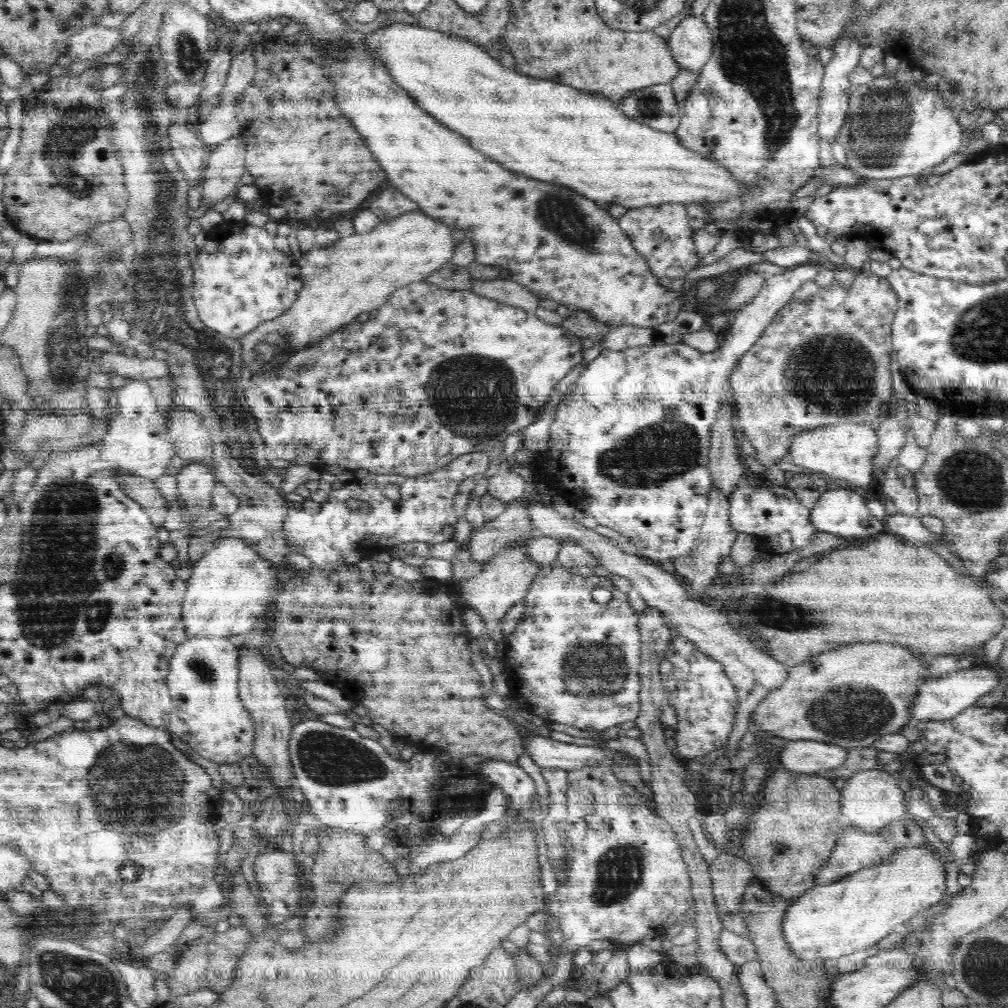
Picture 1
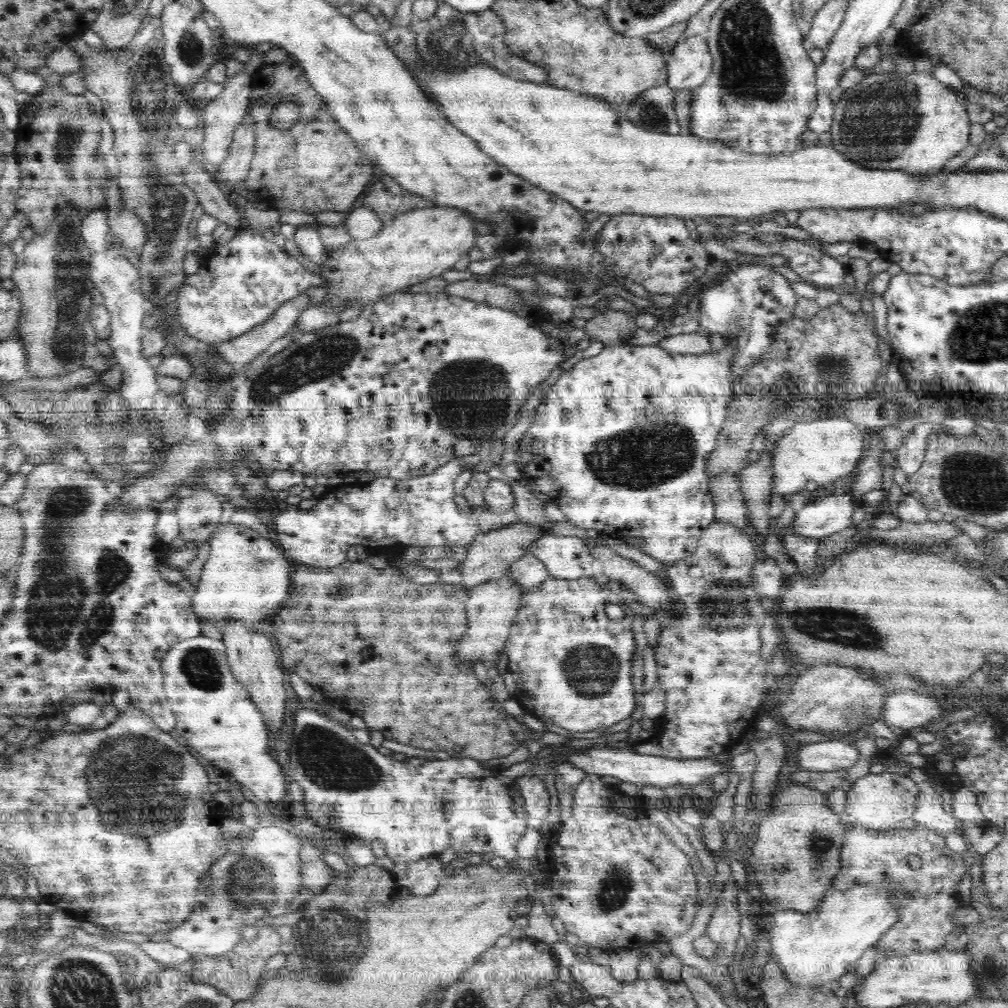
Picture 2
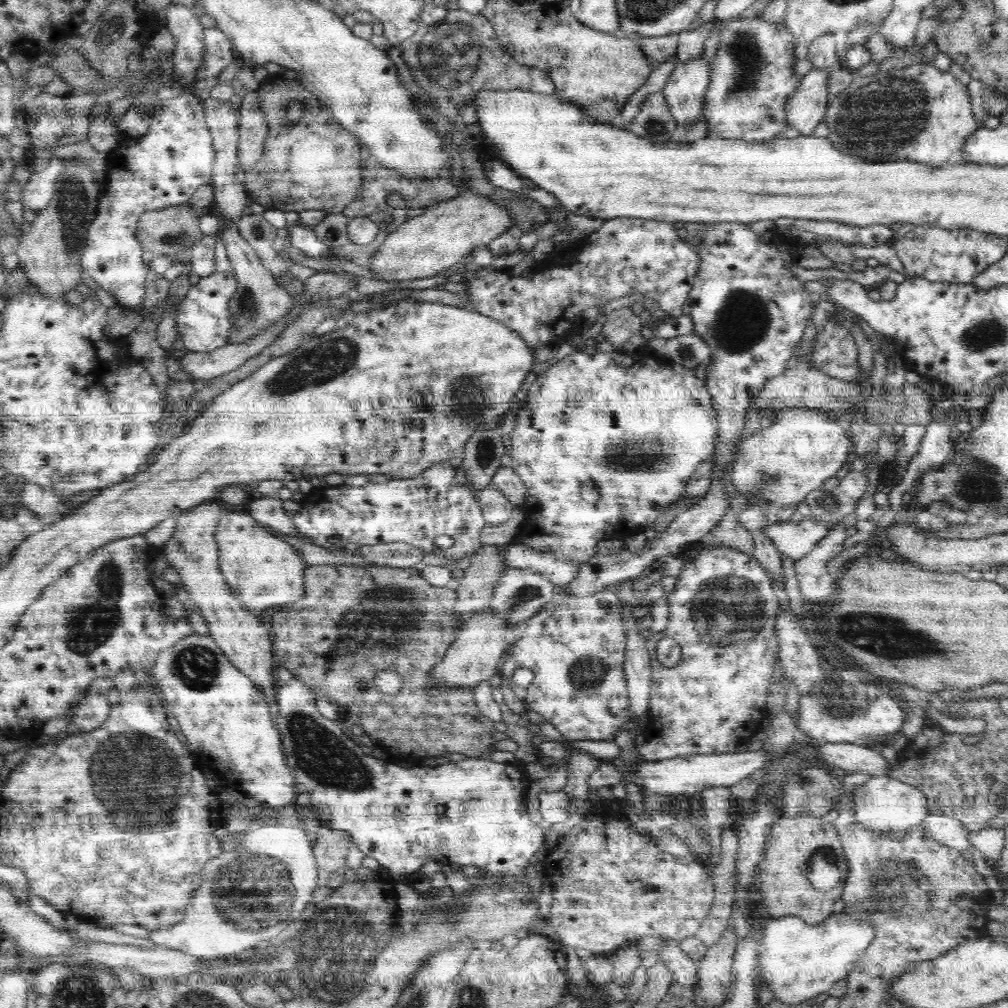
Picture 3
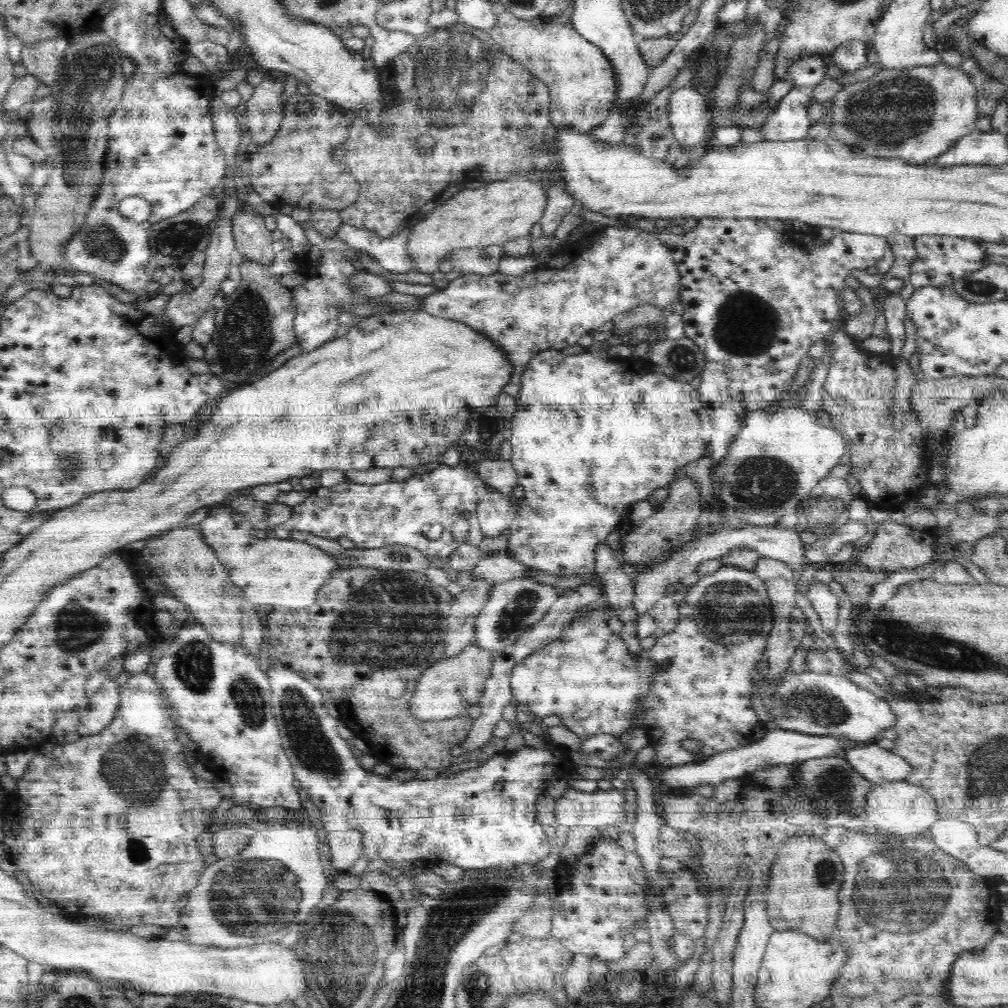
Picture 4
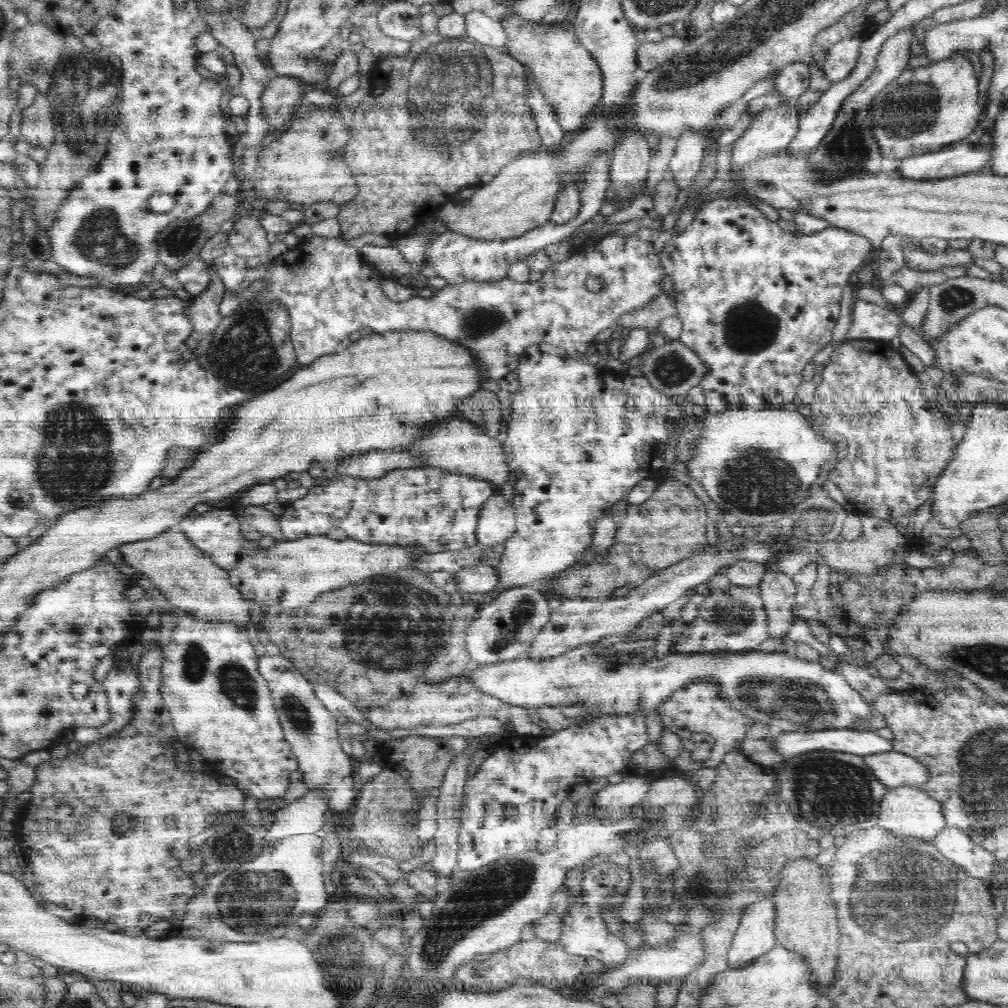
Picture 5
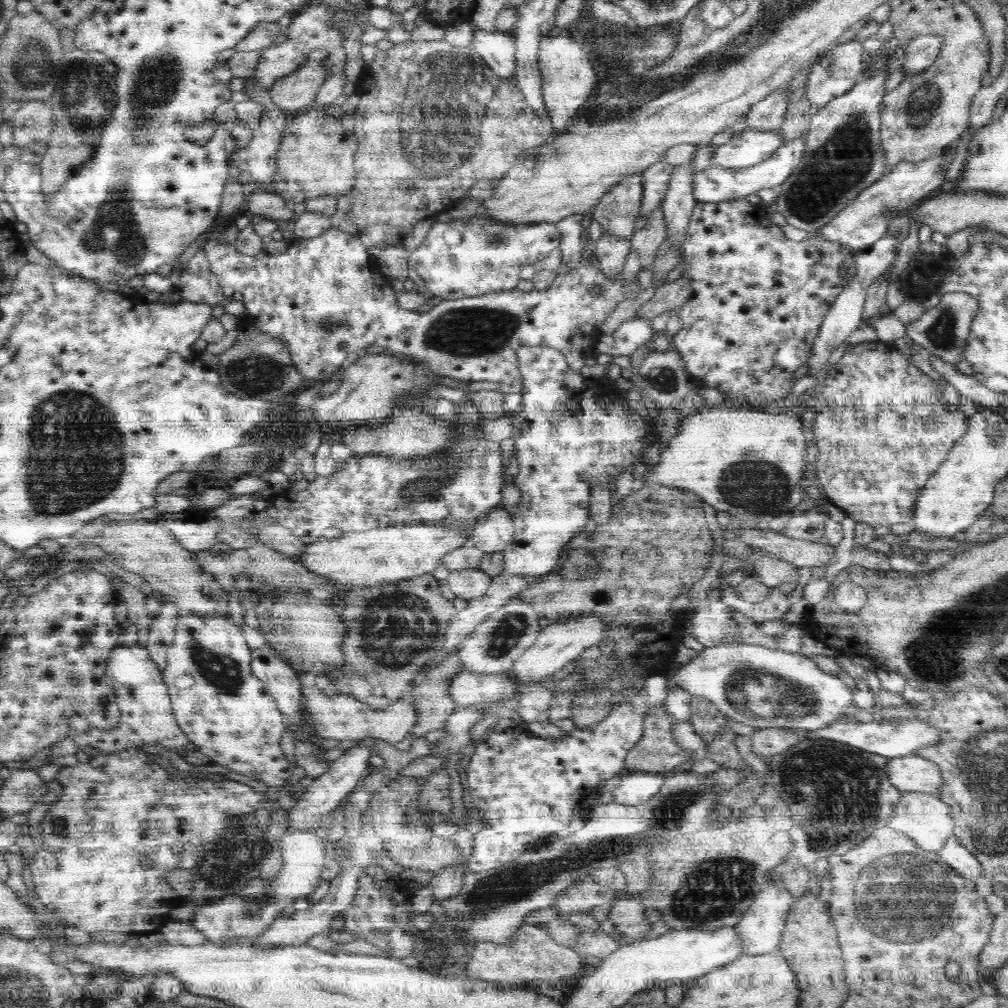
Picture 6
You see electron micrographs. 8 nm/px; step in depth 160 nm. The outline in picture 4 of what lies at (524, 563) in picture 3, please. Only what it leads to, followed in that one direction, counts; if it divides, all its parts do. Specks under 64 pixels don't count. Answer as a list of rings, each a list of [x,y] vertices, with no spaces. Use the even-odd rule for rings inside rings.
[[[500,550],[495,554],[488,554],[480,559],[480,562],[472,569],[473,578],[485,580],[489,584],[498,584],[516,578],[522,578],[531,574],[532,568],[524,566],[519,560],[510,558],[506,550]]]

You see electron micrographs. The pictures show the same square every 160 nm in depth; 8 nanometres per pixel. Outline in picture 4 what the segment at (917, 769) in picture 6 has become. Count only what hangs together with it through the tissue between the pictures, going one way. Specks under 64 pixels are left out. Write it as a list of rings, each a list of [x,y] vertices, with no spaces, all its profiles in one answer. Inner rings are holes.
[[[877,741],[871,744],[854,745],[843,754],[852,768],[874,785],[904,781],[904,778],[908,778],[912,772],[912,766],[904,758],[882,748]]]

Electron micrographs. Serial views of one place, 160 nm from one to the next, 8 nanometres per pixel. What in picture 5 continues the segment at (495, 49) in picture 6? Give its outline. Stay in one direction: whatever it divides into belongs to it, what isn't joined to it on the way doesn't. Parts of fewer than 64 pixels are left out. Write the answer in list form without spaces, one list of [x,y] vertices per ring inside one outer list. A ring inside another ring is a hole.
[[[472,11],[465,16],[467,36],[478,44],[497,48],[503,54],[509,54],[506,42],[508,35],[501,21],[488,17],[481,11]]]

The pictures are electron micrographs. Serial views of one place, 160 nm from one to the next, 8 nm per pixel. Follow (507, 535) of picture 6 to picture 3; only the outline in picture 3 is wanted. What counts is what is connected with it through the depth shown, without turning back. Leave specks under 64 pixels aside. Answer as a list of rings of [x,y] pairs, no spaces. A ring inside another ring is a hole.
[[[490,484],[478,491],[477,499],[480,503],[485,524],[502,524],[511,517],[516,507],[494,485]]]

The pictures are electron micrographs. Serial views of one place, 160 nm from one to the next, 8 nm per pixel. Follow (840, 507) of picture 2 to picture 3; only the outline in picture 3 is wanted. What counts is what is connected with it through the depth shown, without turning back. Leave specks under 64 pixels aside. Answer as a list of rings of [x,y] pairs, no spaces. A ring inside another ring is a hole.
[[[806,517],[799,523],[784,521],[770,523],[762,527],[761,531],[766,538],[769,538],[786,558],[798,562],[804,558],[810,550],[824,538],[833,524],[820,521],[814,517]]]

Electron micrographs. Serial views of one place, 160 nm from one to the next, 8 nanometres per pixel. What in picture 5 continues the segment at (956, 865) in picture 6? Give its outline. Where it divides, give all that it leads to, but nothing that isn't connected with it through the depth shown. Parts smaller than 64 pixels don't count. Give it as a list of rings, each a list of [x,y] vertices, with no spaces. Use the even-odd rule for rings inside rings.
[[[946,826],[932,843],[944,858],[961,866],[970,876],[987,880],[993,874],[994,855],[976,844],[963,830]]]

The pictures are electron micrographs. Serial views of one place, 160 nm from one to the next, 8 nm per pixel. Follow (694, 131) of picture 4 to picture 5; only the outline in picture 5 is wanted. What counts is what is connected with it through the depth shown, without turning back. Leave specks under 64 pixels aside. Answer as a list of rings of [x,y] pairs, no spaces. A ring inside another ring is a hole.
[[[684,132],[677,138],[676,150],[670,160],[668,172],[674,176],[674,183],[680,191],[693,186],[702,166],[706,144],[706,135],[700,132]]]

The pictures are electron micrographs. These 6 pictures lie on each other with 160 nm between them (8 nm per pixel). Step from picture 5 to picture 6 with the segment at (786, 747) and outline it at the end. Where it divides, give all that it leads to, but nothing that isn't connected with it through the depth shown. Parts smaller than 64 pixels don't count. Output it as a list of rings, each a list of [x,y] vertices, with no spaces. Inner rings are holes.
[[[904,720],[904,722],[834,722],[831,726],[812,731],[806,739],[824,739],[826,741],[836,741],[862,749],[868,753],[874,753],[886,758],[898,758],[906,756],[906,754],[915,754],[920,748],[928,748],[928,746],[936,746],[940,742],[940,730],[934,726],[927,724],[924,720]]]

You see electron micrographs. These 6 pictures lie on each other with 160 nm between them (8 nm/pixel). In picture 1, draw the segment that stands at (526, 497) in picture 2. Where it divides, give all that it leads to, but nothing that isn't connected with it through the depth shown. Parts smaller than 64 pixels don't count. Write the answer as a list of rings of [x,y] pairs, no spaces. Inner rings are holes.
[[[542,500],[532,501],[527,506],[527,511],[533,527],[540,536],[558,538],[562,541],[572,541],[585,547],[597,559],[597,565],[602,565],[608,572],[624,576],[637,589],[638,594],[645,600],[647,606],[658,610],[661,614],[668,614],[672,621],[671,628],[677,634],[692,641],[696,648],[705,656],[712,658],[720,664],[738,696],[737,718],[733,725],[732,733],[726,742],[727,751],[724,753],[730,761],[737,754],[737,746],[746,732],[752,727],[751,716],[756,711],[756,706],[764,701],[768,694],[780,688],[788,676],[789,668],[777,662],[772,656],[762,650],[757,642],[746,640],[736,632],[726,618],[726,612],[714,609],[697,599],[687,597],[687,589],[680,583],[676,575],[664,571],[660,564],[650,560],[625,553],[612,539],[596,533],[594,529],[584,527],[577,519],[568,519],[550,505],[544,505]]]

